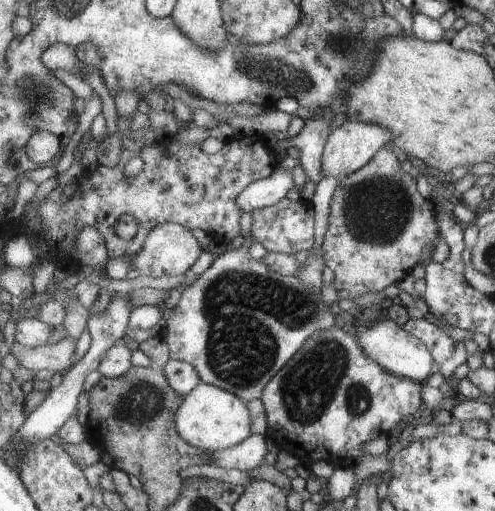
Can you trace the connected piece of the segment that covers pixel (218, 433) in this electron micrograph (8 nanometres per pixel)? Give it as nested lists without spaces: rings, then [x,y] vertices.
[[[205,382],[184,397],[177,411],[176,425],[187,445],[202,448],[209,453],[230,449],[254,434],[248,402],[235,393]]]

